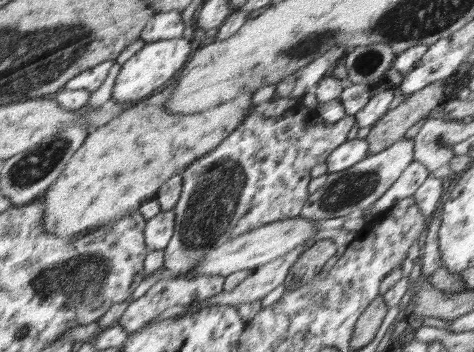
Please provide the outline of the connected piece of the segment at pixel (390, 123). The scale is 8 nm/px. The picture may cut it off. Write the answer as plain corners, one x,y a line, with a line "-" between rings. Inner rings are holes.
437,81
432,85
425,86
422,90
418,90
417,93
408,95
396,108
386,112
377,123
371,126
368,136
363,139
368,142
368,156
381,153
401,141
411,126
427,116
430,110
436,106
442,106
442,100
444,100
444,84
442,81

